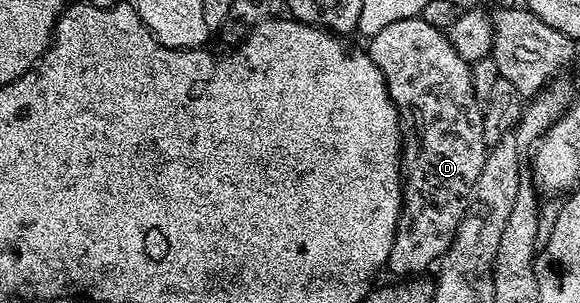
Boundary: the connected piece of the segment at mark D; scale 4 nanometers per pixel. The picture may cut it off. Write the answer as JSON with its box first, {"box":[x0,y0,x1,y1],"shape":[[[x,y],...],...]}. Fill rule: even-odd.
{"box":[367,16,487,279],"shape":[[[421,16],[399,19],[398,22],[390,23],[384,27],[378,34],[370,36],[367,43],[367,52],[369,58],[375,63],[375,67],[379,67],[379,71],[383,75],[383,79],[387,83],[387,91],[389,98],[393,100],[393,105],[397,109],[397,114],[401,120],[401,144],[403,146],[403,168],[401,171],[401,180],[403,188],[401,191],[401,214],[397,220],[397,230],[395,231],[395,243],[391,243],[391,255],[389,256],[388,272],[398,273],[396,276],[401,279],[409,279],[414,275],[421,275],[424,269],[429,269],[438,264],[445,252],[451,247],[453,236],[457,234],[459,223],[463,219],[463,215],[469,206],[469,200],[473,198],[473,188],[479,179],[479,171],[483,171],[483,163],[485,162],[485,154],[487,146],[483,139],[483,112],[482,102],[477,100],[475,91],[473,90],[473,80],[471,79],[470,62],[464,61],[459,55],[459,51],[455,51],[455,47],[449,42],[448,36],[442,30],[431,27],[431,23],[427,23]]]}

